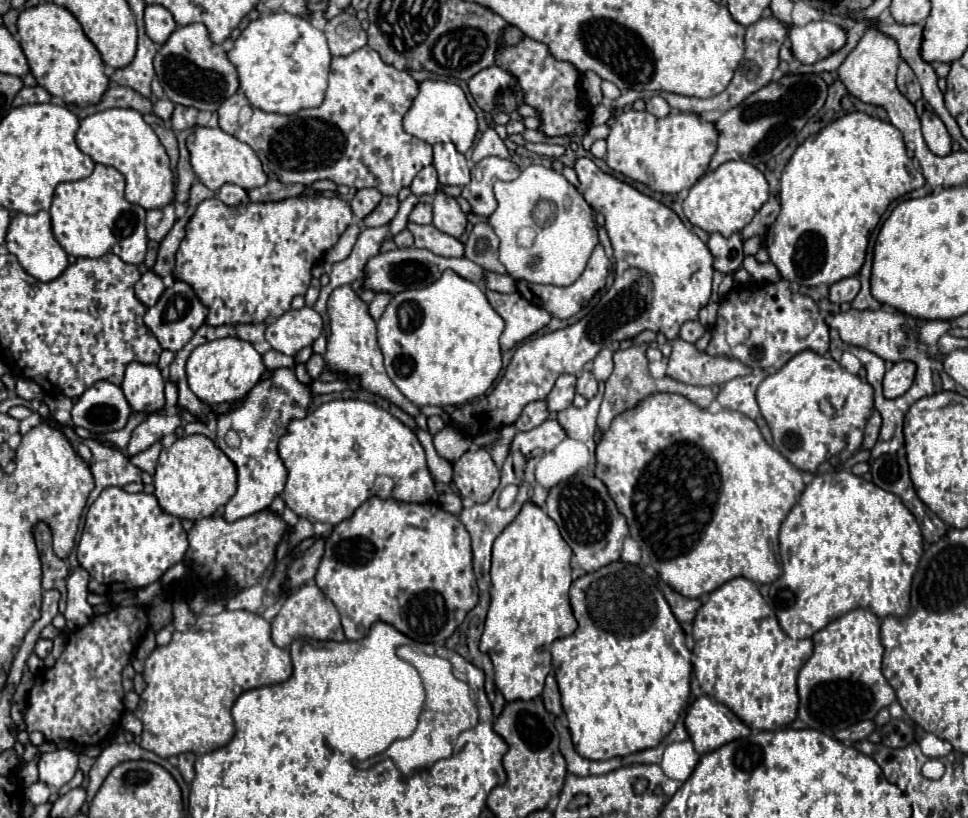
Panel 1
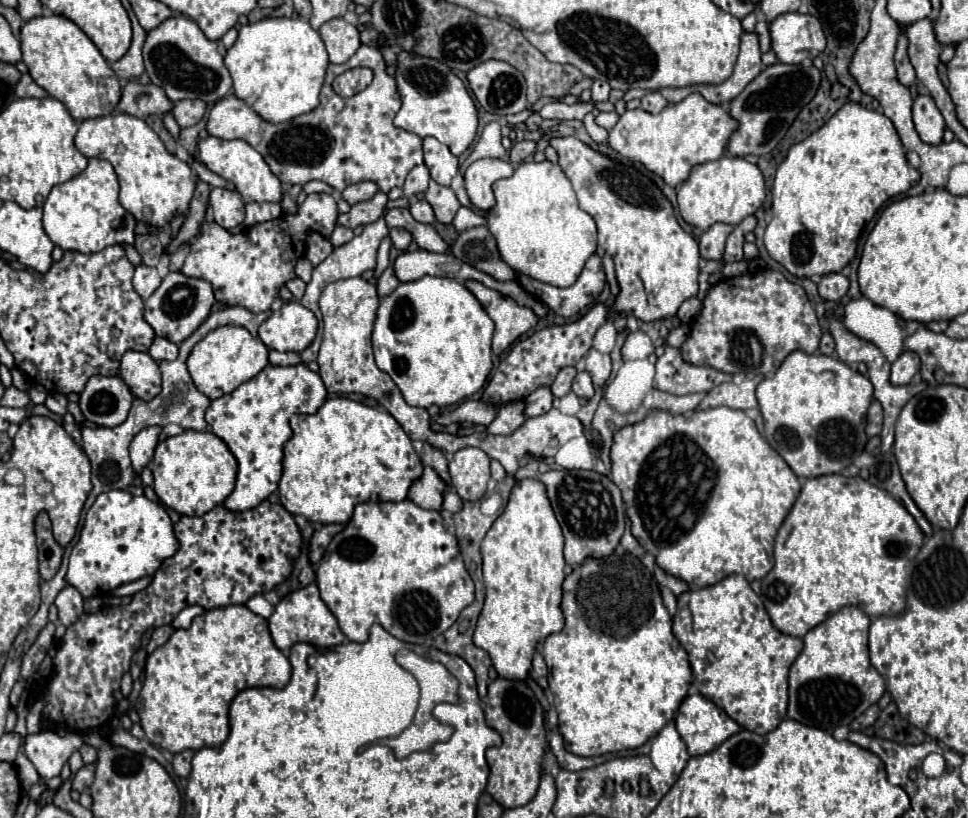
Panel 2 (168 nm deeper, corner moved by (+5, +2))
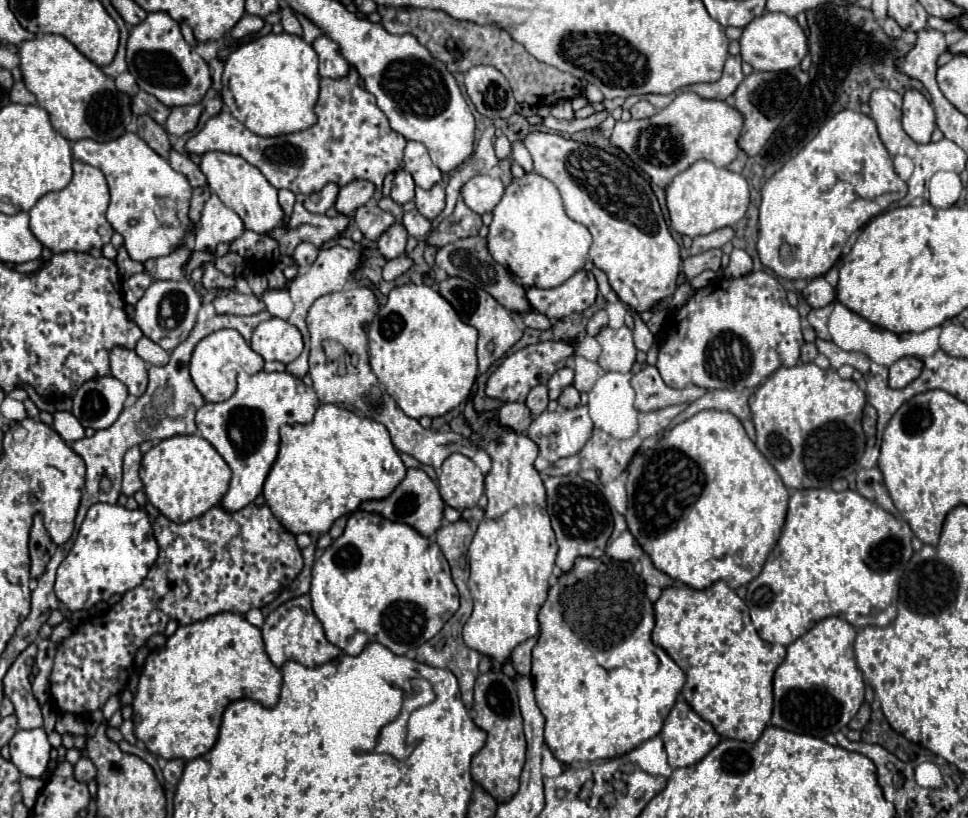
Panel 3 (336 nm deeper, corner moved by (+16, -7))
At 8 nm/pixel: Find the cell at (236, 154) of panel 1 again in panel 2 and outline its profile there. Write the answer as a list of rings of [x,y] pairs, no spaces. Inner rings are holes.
[[[207,136],[207,138],[197,142],[197,148],[199,148],[197,160],[203,162],[211,172],[233,182],[239,188],[239,194],[245,202],[279,202],[281,200],[283,192],[281,192],[279,178],[275,174],[271,174],[263,156],[257,150],[253,150],[247,142],[243,142],[243,140],[221,140],[215,136]]]

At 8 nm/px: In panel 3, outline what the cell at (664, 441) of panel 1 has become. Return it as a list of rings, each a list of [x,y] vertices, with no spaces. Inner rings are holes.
[[[700,411],[656,445],[656,455],[634,457],[628,465],[626,521],[640,547],[660,571],[694,589],[706,589],[720,579],[732,589],[750,583],[762,571],[786,519],[788,489],[776,469],[750,441],[740,419],[724,411]]]

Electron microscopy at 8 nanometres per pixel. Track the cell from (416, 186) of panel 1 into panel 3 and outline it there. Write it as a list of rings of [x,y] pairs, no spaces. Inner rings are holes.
[[[398,171],[396,177],[394,177],[394,183],[392,183],[392,201],[396,201],[398,205],[404,205],[408,201],[414,199],[414,179],[410,173],[406,171]]]

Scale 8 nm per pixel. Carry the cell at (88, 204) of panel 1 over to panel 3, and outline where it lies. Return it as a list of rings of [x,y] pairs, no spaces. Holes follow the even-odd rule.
[[[74,161],[72,169],[74,169],[72,181],[64,189],[44,195],[30,209],[30,229],[40,239],[40,243],[46,245],[52,253],[62,251],[86,253],[90,249],[102,249],[106,243],[110,243],[110,237],[114,235],[114,229],[106,221],[110,193],[104,173],[82,161]]]

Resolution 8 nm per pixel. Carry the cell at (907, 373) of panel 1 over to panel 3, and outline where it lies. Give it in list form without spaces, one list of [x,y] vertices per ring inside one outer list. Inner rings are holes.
[[[902,357],[890,365],[890,387],[902,389],[912,383],[922,371],[922,361],[918,357]]]

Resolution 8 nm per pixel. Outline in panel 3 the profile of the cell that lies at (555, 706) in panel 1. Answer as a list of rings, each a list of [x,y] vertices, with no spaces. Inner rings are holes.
[[[530,637],[524,643],[516,645],[516,649],[512,651],[510,659],[512,659],[512,665],[518,675],[530,675],[530,651],[532,651],[534,643],[536,643],[536,639]]]

